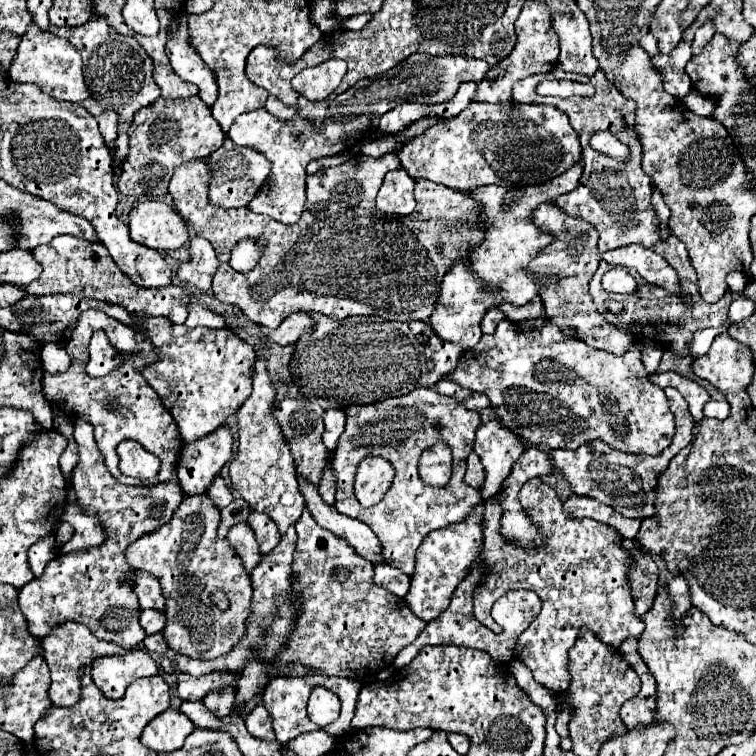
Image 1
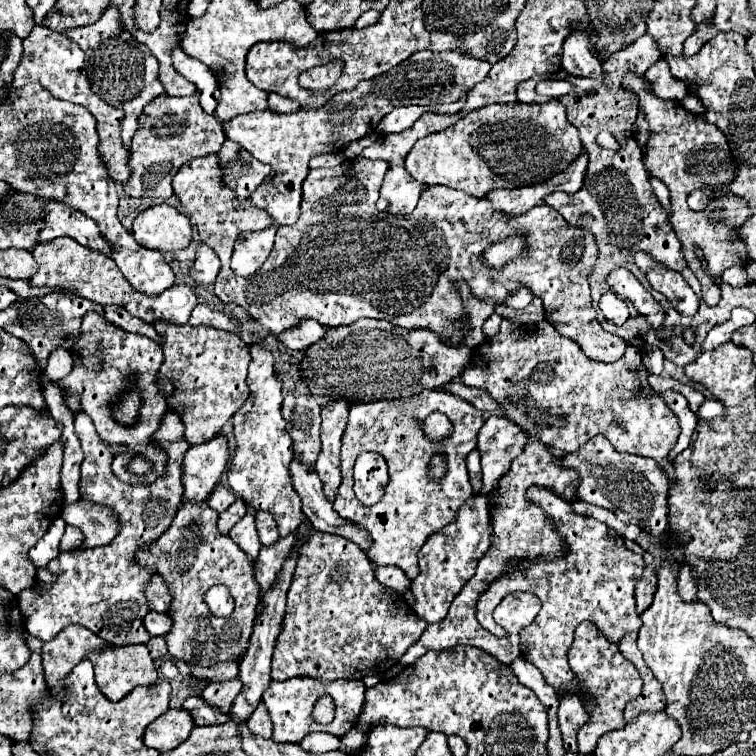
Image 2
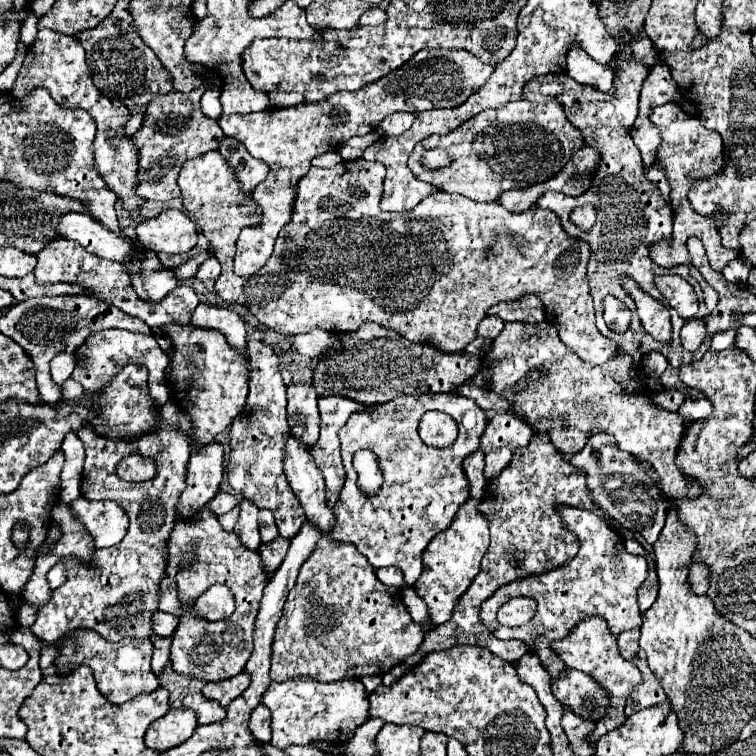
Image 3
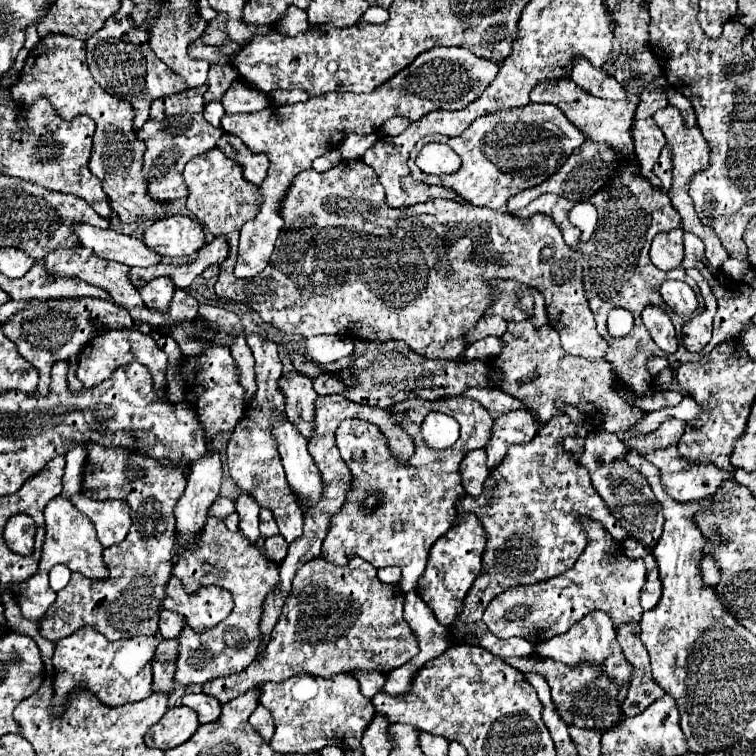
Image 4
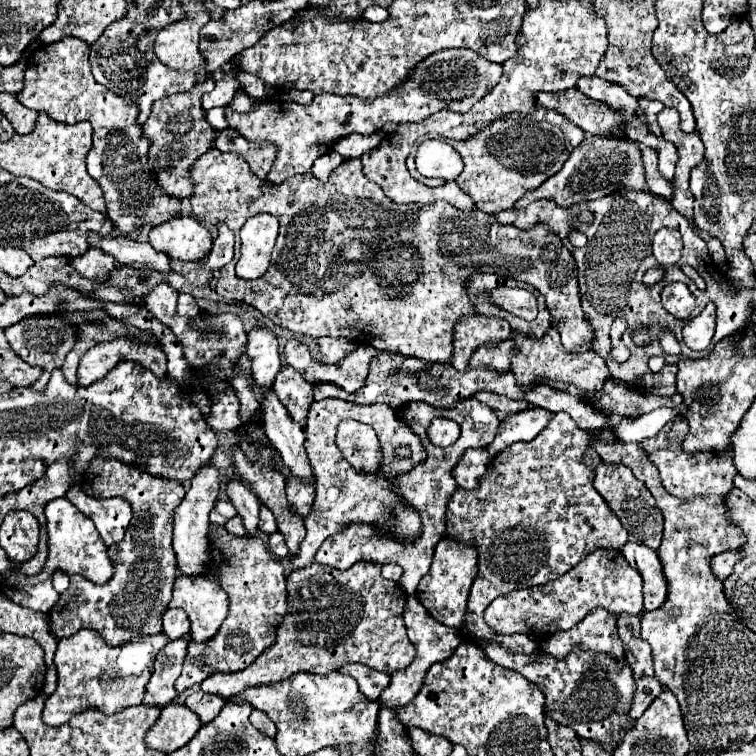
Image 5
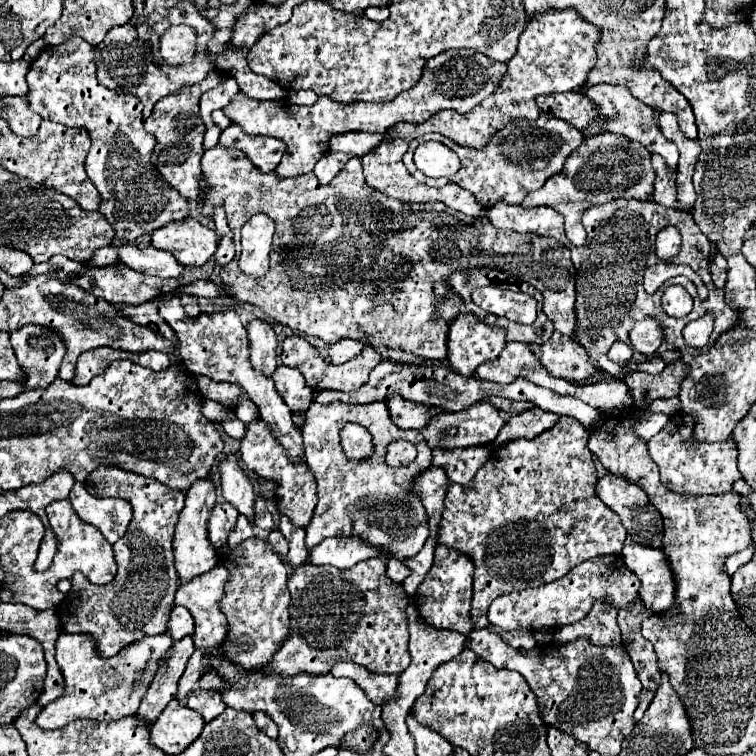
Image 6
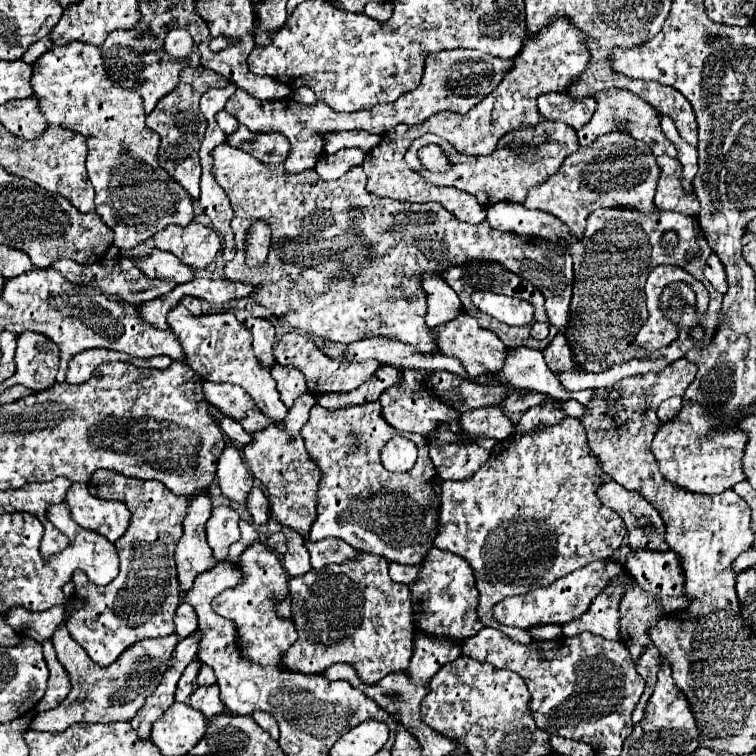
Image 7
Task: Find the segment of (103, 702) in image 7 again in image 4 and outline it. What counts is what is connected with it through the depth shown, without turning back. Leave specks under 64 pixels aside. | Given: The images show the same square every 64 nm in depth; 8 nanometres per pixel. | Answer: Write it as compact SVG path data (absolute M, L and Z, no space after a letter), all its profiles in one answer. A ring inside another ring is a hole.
M80 628L74 634L56 642L52 656L54 682L56 682L56 708L62 708L68 692L82 682L88 686L106 706L122 706L126 702L142 700L152 694L152 656L160 638L156 636L136 636L128 640L108 642L94 628Z

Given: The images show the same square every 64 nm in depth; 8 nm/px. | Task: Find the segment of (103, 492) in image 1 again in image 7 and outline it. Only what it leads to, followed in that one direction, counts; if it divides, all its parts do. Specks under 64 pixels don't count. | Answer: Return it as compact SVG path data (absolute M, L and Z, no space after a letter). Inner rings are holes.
M100 470L88 482L92 496L106 500L120 500L132 512L128 530L116 540L120 556L120 574L108 586L96 586L84 572L74 572L72 600L82 602L80 608L68 612L66 628L70 636L86 648L88 656L108 666L120 652L142 638L158 638L174 632L172 618L180 604L180 586L174 564L174 546L182 536L182 520L186 514L188 498L168 492L156 480L132 480L120 472Z

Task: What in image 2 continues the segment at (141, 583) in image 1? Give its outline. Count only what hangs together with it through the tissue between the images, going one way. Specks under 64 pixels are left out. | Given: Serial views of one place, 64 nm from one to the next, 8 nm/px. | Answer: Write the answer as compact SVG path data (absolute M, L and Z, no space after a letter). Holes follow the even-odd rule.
M152 574L148 588L146 588L146 600L148 600L148 608L156 610L156 612L168 612L170 606L170 594L168 594L168 586L162 580L162 576Z

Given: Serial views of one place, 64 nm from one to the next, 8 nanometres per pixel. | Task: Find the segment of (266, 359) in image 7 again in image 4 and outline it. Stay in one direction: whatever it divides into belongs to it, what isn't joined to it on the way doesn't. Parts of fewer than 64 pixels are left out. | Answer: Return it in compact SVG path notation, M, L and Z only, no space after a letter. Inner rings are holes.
M248 336L246 338L254 360L256 360L256 394L252 396L252 402L248 404L248 410L238 420L226 454L228 454L228 470L230 478L236 482L236 486L244 492L248 492L262 508L270 508L274 514L274 520L280 528L280 534L286 538L286 542L294 542L302 534L302 520L304 510L300 508L294 492L288 488L284 468L280 464L280 454L276 448L276 438L272 438L272 418L274 414L284 414L284 394L280 392L278 380L282 376L282 364L278 358L276 344L272 340L260 338L260 336Z

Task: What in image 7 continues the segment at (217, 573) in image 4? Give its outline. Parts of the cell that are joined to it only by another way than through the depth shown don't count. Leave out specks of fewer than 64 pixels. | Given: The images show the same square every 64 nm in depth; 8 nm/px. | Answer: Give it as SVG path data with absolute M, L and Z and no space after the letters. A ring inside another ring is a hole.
M260 540L250 544L240 554L236 568L242 572L240 582L236 584L236 588L224 590L214 600L214 610L224 618L232 618L232 622L236 624L236 632L238 632L236 648L246 660L260 666L270 666L270 664L280 666L282 664L280 656L298 638L292 620L284 620L282 616L276 616L276 608L274 608L276 604L280 604L280 600L286 600L290 596L288 574L284 572L280 558ZM200 658L192 660L192 662L186 666L182 678L178 680L178 690L176 690L176 700L178 700L178 702L186 702L188 696L194 692L194 682L196 682L196 676L198 676L200 668L202 668Z

